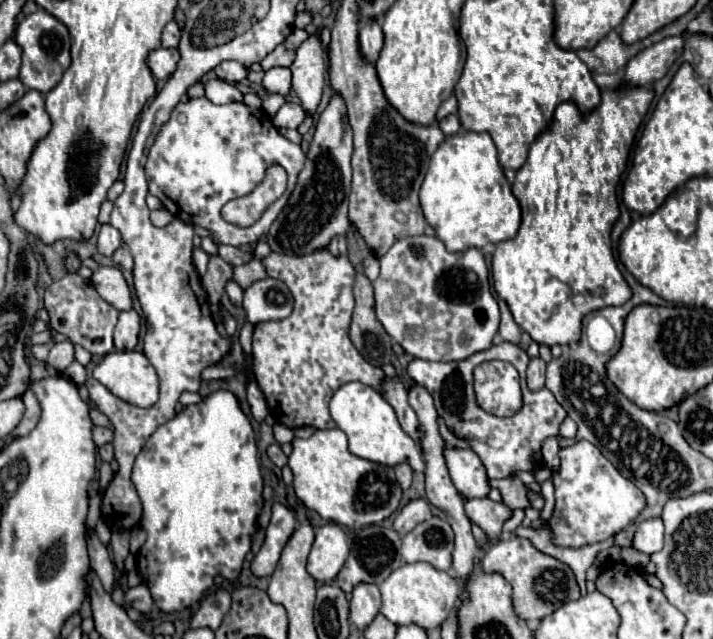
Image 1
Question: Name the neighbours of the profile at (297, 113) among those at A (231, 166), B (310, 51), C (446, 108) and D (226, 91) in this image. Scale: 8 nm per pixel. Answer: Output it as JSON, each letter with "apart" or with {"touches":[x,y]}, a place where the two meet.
{"A":{"touches":[274,124]},"B":{"touches":[302,108]},"C":"apart","D":"apart"}

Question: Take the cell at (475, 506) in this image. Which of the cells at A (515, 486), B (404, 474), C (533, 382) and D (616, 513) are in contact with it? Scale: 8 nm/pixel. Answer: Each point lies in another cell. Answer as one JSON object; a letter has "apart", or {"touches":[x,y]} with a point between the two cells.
{"A":{"touches":[506,504]},"B":"apart","C":"apart","D":"apart"}

